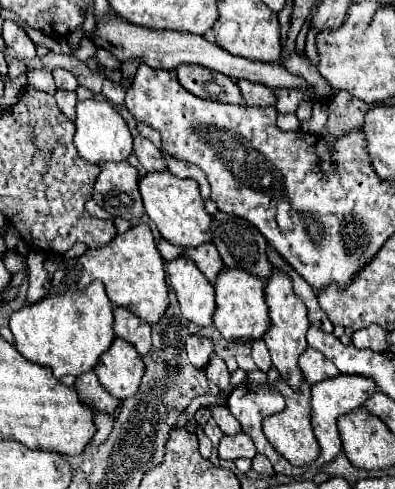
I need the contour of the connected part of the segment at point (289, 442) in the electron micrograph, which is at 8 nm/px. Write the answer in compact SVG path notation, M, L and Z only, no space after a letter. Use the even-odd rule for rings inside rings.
M282 378L270 382L270 388L274 388L276 392L280 392L286 400L286 408L280 414L274 414L270 420L262 422L264 428L264 436L268 438L268 442L272 442L272 446L294 466L306 466L312 464L318 454L320 454L320 444L316 442L314 434L312 434L312 426L310 426L310 386L306 382L300 384L300 390L292 390L288 386L288 382L284 382Z

